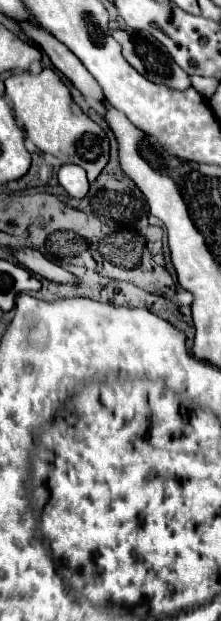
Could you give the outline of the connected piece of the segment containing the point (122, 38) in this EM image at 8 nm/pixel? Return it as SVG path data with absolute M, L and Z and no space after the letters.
M114 30L114 40L122 46L122 56L130 62L142 76L156 84L166 84L170 88L188 88L188 74L172 60L170 52L146 32Z

